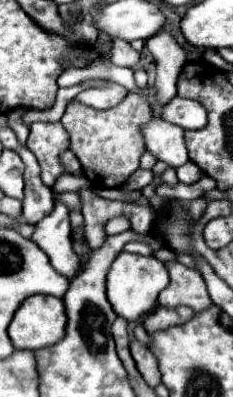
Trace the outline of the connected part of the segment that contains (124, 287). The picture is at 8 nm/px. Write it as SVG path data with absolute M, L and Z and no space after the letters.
M121 252L113 260L111 270L107 274L107 300L117 316L123 316L125 320L137 320L153 308L159 292L167 284L169 284L169 274L161 260L157 260L155 256L137 256Z

